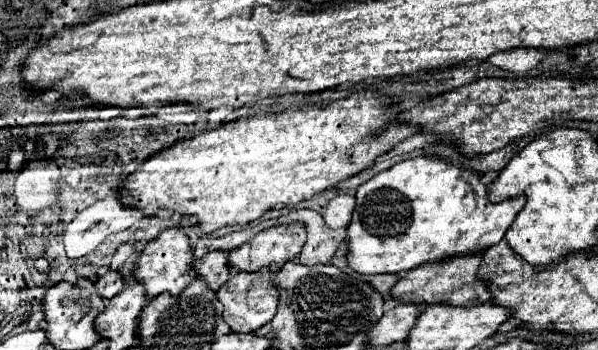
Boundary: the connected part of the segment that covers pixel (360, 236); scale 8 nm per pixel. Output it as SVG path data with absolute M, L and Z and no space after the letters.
M435 155L405 159L359 185L355 211L347 229L349 267L357 273L401 273L427 261L485 251L489 245L495 245L505 237L505 231L523 205L525 195L493 203L489 199L489 185L483 183L479 171L451 165Z

